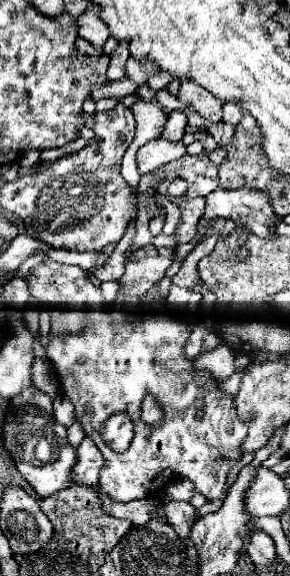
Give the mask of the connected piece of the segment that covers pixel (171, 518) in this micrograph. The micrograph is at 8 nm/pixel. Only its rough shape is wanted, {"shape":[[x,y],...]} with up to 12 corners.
{"shape":[[187,501],[161,505],[163,519],[189,535],[197,513]]}

